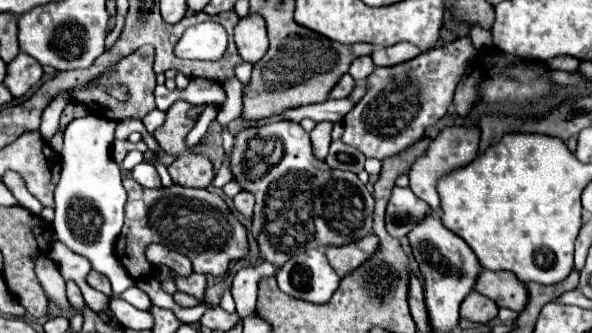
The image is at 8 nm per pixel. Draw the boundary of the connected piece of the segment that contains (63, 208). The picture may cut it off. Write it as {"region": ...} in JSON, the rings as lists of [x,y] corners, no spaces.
{"region":[[[89,114],[73,120],[64,131],[61,150],[61,180],[55,188],[55,220],[53,228],[73,252],[91,260],[93,268],[105,274],[113,284],[113,296],[135,284],[115,256],[115,240],[123,226],[123,206],[127,202],[125,188],[121,184],[119,164],[111,156],[117,122],[103,116]]]}

